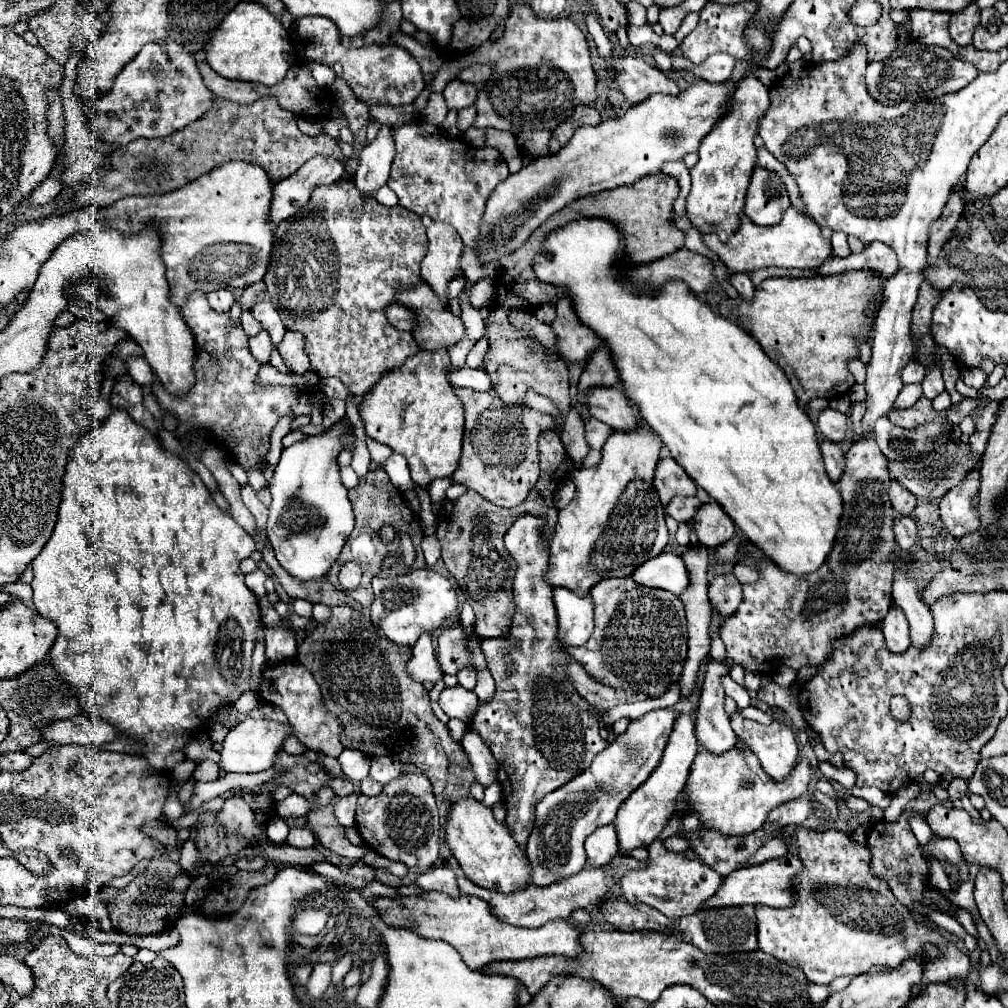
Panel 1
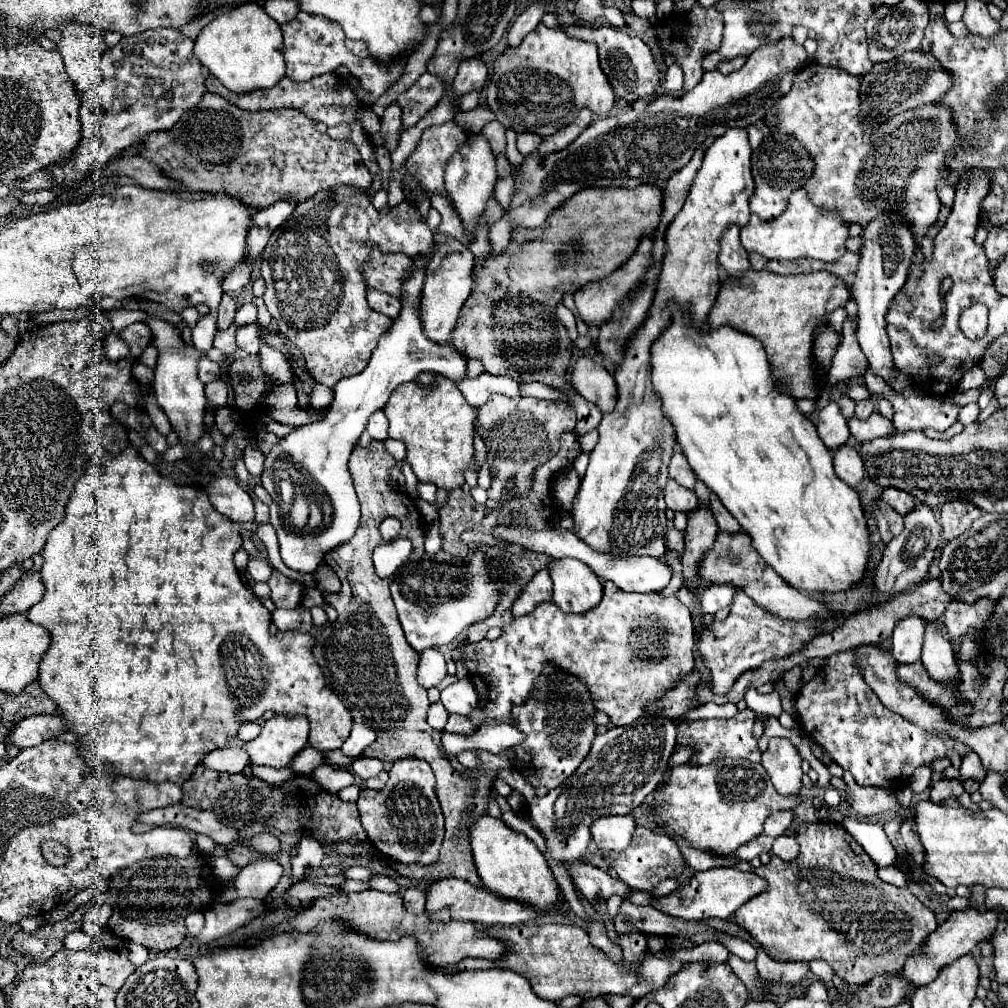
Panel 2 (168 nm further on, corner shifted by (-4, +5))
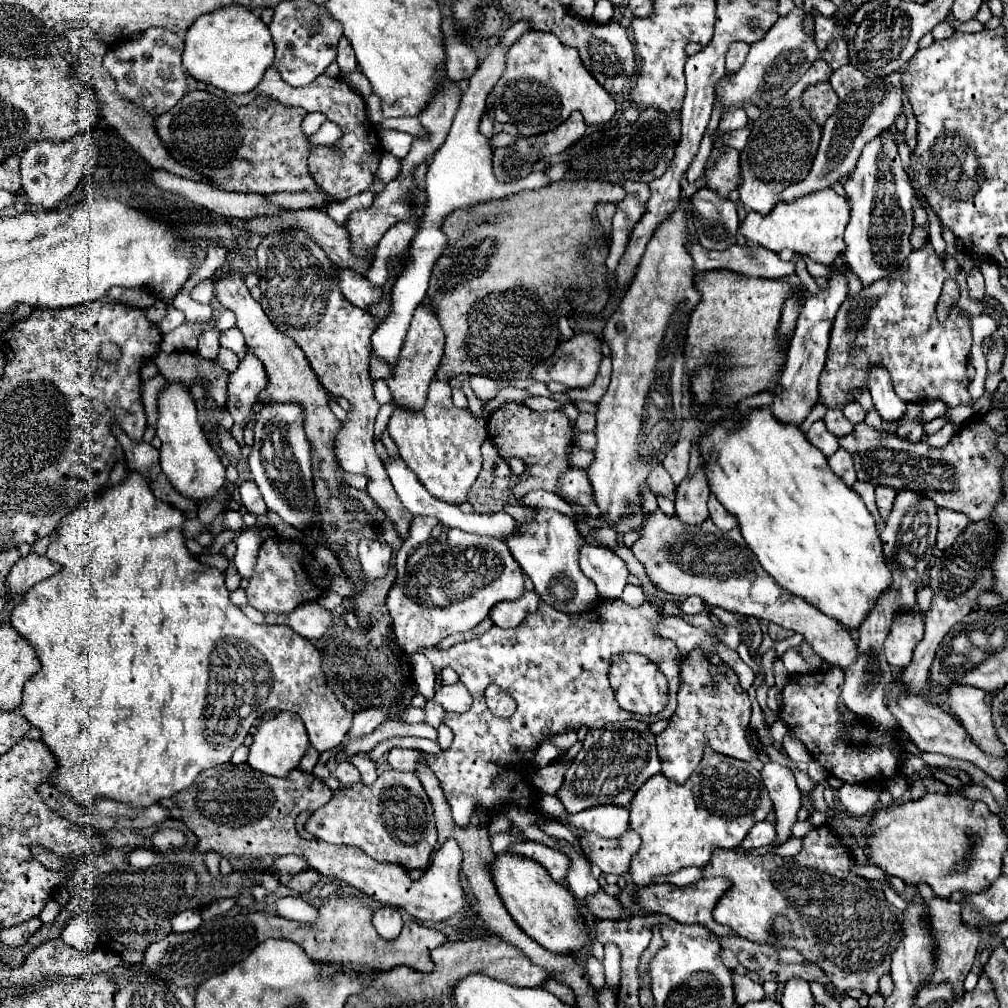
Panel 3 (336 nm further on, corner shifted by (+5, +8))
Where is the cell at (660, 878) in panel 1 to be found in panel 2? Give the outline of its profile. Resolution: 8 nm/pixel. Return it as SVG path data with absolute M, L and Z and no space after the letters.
M635 828L635 834L631 838L631 844L617 854L609 854L613 858L615 870L619 874L619 880L623 880L629 888L633 890L641 890L641 892L653 892L661 880L665 878L675 878L679 882L679 888L685 886L685 882L689 882L689 878L693 878L693 870L685 864L685 858L679 850L679 846L665 834L655 834L647 828Z

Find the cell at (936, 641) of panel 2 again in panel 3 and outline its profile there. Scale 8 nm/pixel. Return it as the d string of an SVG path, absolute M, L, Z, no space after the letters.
M952 687L948 691L948 703L954 711L954 715L960 719L960 723L964 725L964 729L968 731L968 735L972 737L972 741L976 741L976 745L992 757L1006 757L1004 751L1004 743L1000 741L1000 737L996 735L994 723L992 723L992 713L990 713L990 705L986 703L986 693L974 687Z

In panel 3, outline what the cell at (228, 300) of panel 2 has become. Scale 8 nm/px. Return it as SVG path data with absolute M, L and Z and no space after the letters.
M210 329L210 331L206 331L206 333L200 337L198 349L196 349L200 357L204 357L204 359L208 359L208 361L214 361L214 359L218 357L218 351L220 351L218 335L220 335L220 331Z

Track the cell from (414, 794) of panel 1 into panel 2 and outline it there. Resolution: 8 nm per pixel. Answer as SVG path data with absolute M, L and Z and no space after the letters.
M415 758L397 760L393 764L393 768L389 770L389 780L387 780L385 788L383 790L363 788L361 796L357 800L357 806L359 806L361 824L367 832L367 838L381 854L385 854L397 862L403 862L403 864L421 864L421 866L429 866L437 860L439 848L443 842L443 812L441 812L439 800L435 796L433 770L427 762L415 760Z

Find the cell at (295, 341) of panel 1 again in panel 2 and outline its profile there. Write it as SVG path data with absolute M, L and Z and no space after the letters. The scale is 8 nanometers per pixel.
M261 346L259 360L261 360L261 370L265 374L269 374L275 380L275 384L289 384L289 382L293 382L291 362L279 350L273 350L269 346Z

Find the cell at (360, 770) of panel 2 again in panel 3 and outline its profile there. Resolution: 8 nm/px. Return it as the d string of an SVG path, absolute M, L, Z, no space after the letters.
M342 761L336 771L334 771L334 777L340 781L340 785L354 785L360 781L360 773L356 771L356 767L350 763L350 761Z

